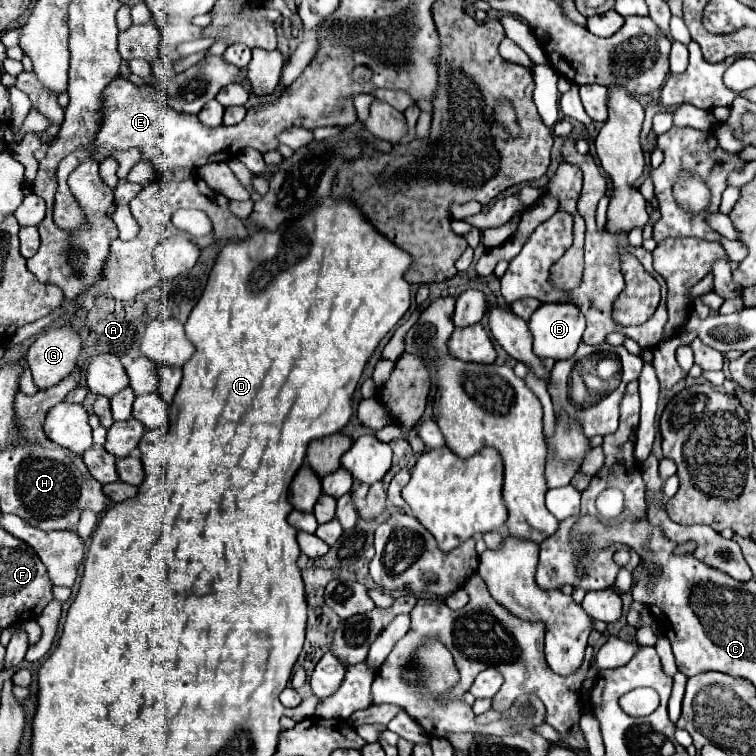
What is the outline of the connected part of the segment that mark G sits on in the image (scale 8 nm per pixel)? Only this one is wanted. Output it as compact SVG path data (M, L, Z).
M52 326L38 336L26 352L30 372L38 390L52 388L68 378L78 366L80 336L70 326Z

